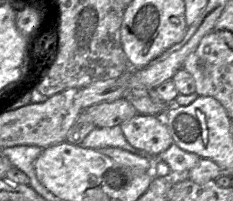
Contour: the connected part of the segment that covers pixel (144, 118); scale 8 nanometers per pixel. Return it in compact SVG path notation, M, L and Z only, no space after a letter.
M138 114L119 126L130 145L151 156L160 154L174 143L162 116Z

